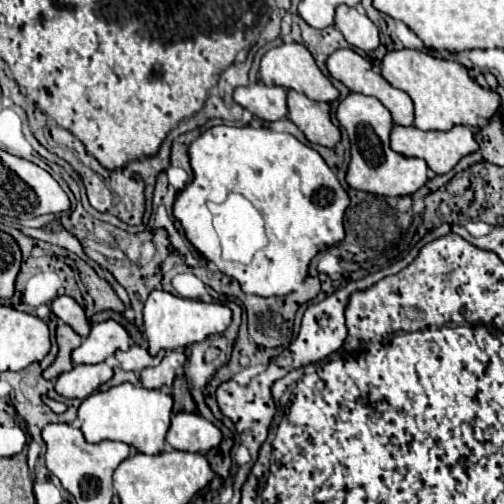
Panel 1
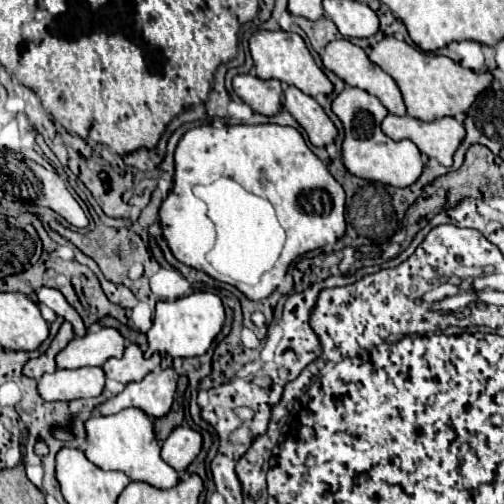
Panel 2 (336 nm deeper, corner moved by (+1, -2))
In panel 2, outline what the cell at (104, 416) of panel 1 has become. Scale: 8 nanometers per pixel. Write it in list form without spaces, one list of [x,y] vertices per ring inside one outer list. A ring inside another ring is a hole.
[[[125,409],[115,415],[93,415],[87,423],[87,451],[91,463],[107,471],[123,471],[131,481],[149,483],[157,489],[169,489],[179,483],[179,475],[159,455],[159,443],[153,433],[151,419],[141,409]]]

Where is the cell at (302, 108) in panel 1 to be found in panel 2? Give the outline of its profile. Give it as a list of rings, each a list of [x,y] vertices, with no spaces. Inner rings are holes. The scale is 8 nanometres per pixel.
[[[287,87],[283,105],[305,129],[311,145],[325,147],[333,143],[333,139],[337,137],[337,129],[333,121],[327,117],[327,113],[323,111],[323,107],[313,97],[305,95],[297,87]]]

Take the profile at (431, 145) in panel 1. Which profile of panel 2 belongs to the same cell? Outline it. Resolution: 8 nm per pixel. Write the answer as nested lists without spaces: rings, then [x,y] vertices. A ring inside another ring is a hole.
[[[389,113],[383,119],[381,129],[387,137],[395,141],[413,141],[423,155],[427,155],[429,159],[437,159],[445,167],[451,167],[453,153],[465,137],[463,123],[459,123],[453,117],[441,117],[427,123],[421,119],[413,119],[409,115],[397,117]]]

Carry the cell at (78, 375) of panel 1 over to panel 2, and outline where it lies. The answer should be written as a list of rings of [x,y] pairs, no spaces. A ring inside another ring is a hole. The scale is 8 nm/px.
[[[101,367],[57,369],[55,373],[43,375],[39,379],[37,391],[45,401],[73,401],[101,395],[103,385],[105,373]]]

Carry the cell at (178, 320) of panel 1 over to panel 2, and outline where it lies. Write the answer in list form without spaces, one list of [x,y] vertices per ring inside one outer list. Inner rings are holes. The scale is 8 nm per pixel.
[[[193,293],[177,301],[159,301],[153,317],[153,327],[147,331],[149,351],[167,353],[171,357],[197,357],[203,355],[225,321],[223,303],[213,293]]]

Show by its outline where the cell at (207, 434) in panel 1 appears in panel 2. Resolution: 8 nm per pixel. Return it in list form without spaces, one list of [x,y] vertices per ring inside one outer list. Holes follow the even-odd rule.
[[[187,425],[171,431],[161,449],[161,459],[169,463],[175,471],[183,471],[201,451],[201,435]]]

